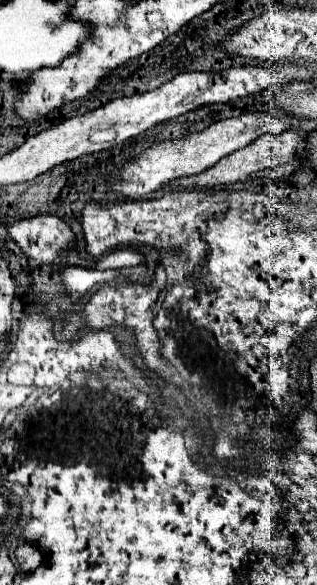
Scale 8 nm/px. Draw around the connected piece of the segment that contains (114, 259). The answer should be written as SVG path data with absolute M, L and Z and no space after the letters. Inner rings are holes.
M113 251L107 253L105 259L97 259L97 269L123 269L123 267L133 267L143 261L143 255L135 251Z

